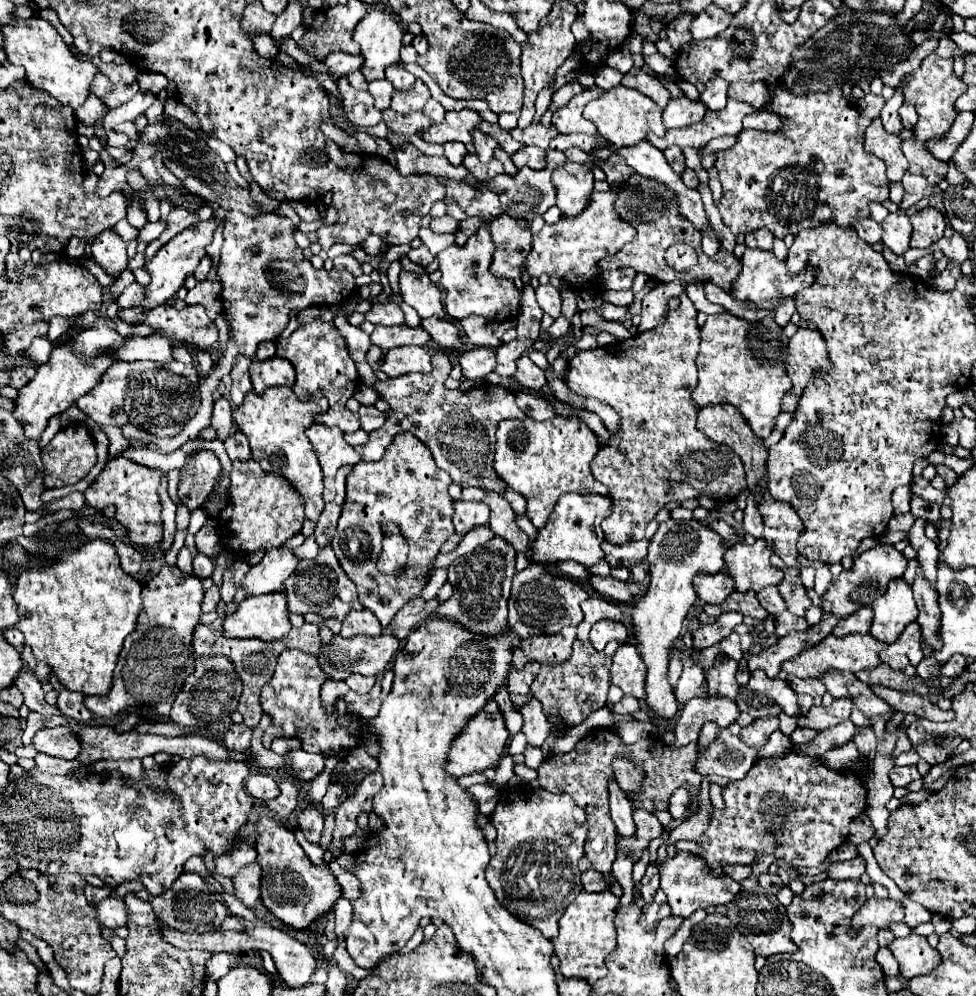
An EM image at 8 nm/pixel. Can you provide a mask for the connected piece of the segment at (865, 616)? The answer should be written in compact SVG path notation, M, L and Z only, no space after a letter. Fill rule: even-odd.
M859 608L857 612L853 612L853 616L845 618L841 624L837 624L837 628L833 628L833 634L835 636L847 636L851 632L867 634L871 622L873 622L873 610L871 608Z

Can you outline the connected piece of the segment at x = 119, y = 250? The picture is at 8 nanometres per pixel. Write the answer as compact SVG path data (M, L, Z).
M111 228L103 230L99 236L93 238L91 250L93 250L93 260L101 268L105 268L107 274L119 276L127 268L125 242Z

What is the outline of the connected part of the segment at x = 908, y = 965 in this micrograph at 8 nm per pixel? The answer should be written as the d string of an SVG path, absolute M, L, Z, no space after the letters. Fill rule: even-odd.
M911 934L907 938L895 938L889 950L899 962L899 974L903 978L913 978L929 974L941 962L941 954L929 946L927 938Z

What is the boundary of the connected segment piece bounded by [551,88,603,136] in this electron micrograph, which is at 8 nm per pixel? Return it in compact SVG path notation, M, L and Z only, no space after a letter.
M589 88L573 96L567 106L553 112L551 126L555 126L557 132L561 134L589 134L589 136L597 134L595 126L587 126L587 120L583 118L583 108L587 106L587 102L599 98L601 94L603 88Z

